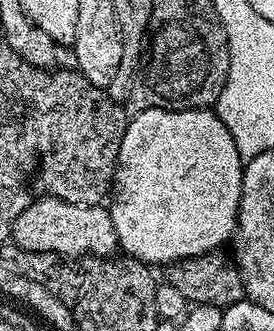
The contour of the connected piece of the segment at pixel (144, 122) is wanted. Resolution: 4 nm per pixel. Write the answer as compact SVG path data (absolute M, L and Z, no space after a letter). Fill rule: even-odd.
M155 104L152 110L143 110L136 118L134 115L121 140L113 193L109 198L119 250L126 257L146 262L152 268L166 268L186 258L218 251L226 242L228 245L239 223L244 165L245 159L237 152L229 128L225 128L214 109L169 110Z

